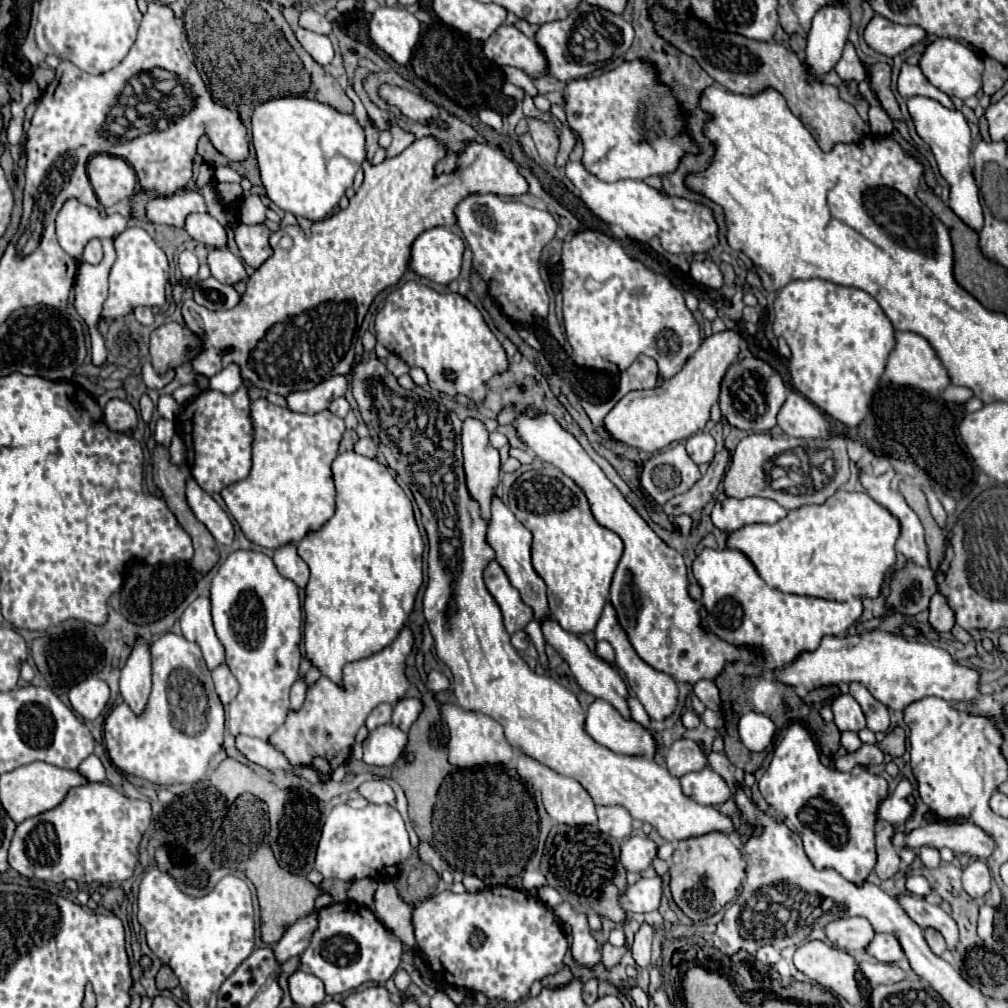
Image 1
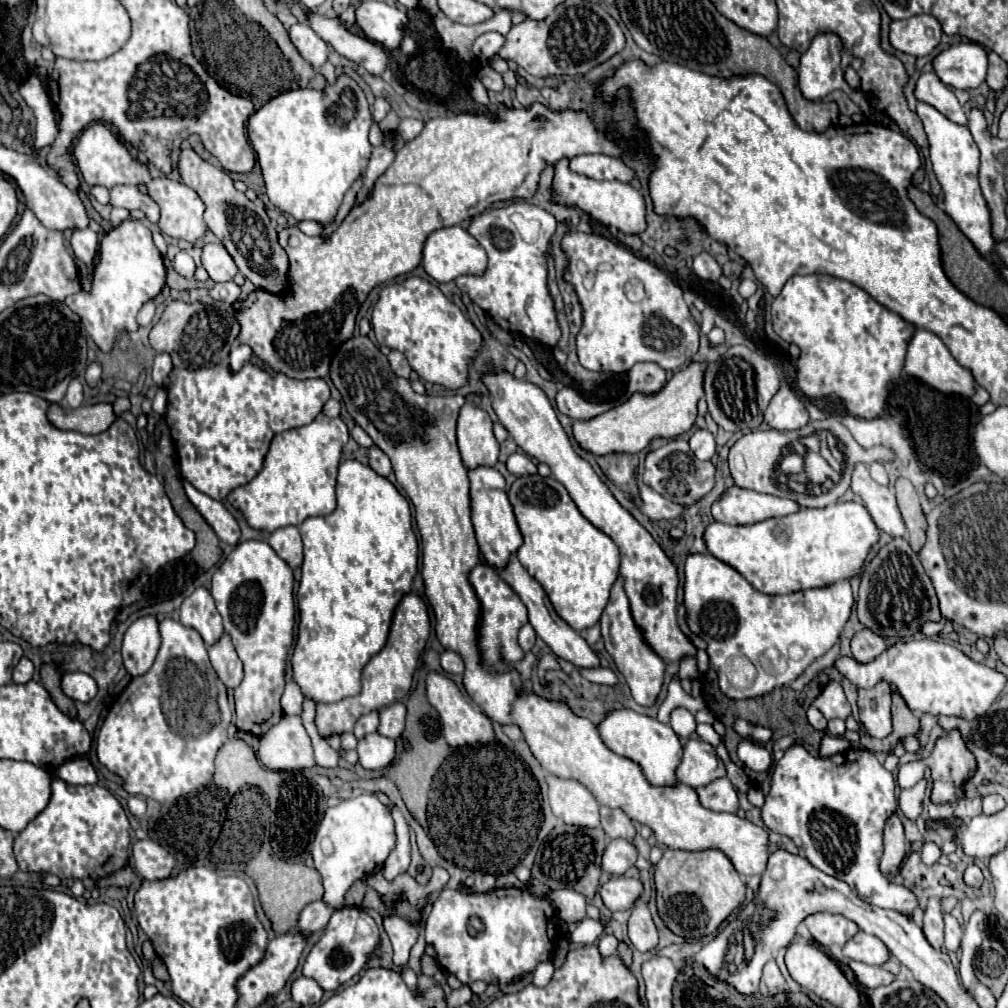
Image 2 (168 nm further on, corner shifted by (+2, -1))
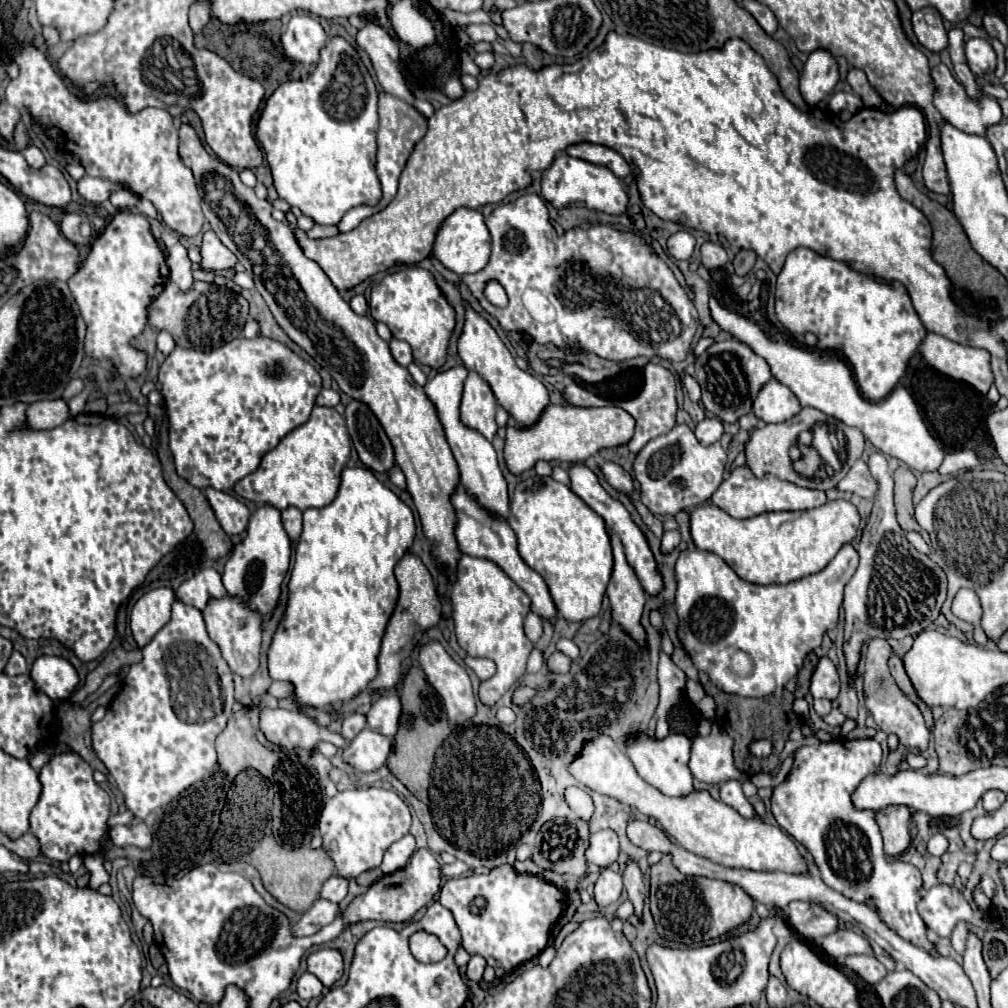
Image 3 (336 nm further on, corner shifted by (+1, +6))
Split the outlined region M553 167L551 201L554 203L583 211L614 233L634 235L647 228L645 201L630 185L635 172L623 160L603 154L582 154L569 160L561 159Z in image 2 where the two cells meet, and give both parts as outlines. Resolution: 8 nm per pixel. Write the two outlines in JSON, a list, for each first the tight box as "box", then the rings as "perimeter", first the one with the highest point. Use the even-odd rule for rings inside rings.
[{"box":[569,154,634,183],"perimeter":[[[582,154],[569,159],[572,172],[596,180],[615,180],[629,183],[634,179],[634,170],[627,167],[623,160],[603,154]]]},{"box":[551,158,647,235],"perimeter":[[[568,158],[561,159],[553,167],[554,181],[552,181],[551,201],[554,203],[583,211],[614,233],[622,232],[627,235],[634,235],[640,234],[647,228],[645,201],[642,194],[629,183],[621,183],[615,180],[596,180],[574,173],[569,168]]]}]

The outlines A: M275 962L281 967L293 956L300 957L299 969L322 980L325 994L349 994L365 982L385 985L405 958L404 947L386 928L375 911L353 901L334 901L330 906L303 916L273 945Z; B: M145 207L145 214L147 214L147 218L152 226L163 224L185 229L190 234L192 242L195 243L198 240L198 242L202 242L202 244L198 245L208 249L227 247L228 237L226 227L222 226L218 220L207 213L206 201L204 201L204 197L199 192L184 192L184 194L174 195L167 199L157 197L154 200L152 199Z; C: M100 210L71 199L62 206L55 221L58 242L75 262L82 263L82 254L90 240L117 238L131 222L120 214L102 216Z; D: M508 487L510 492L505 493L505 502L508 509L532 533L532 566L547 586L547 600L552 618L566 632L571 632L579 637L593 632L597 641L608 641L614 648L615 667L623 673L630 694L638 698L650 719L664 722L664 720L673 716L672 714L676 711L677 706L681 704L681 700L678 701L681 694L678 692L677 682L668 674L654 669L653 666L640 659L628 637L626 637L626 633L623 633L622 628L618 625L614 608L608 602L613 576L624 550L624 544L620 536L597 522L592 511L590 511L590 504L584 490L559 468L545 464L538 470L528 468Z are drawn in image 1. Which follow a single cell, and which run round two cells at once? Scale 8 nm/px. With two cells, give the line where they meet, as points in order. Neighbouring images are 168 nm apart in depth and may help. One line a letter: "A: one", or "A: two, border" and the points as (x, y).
A: two, border (317, 911), (315, 926), (310, 934), (308, 943), (298, 954)
B: two, border (206, 213), (192, 213), (184, 222), (185, 228)
C: one
D: two, border (608, 602), (603, 607), (593, 631)

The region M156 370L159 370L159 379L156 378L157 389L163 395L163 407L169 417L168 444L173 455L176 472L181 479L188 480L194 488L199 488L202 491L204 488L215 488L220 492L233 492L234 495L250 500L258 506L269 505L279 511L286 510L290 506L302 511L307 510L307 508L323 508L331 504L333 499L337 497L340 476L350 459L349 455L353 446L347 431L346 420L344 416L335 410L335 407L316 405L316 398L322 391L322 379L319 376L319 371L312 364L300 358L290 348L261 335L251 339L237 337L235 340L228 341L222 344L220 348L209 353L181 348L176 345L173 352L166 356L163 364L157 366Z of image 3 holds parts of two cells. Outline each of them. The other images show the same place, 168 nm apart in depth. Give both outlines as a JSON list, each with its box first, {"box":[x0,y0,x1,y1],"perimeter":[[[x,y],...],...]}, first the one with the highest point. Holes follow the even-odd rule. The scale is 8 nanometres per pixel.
[{"box":[156,335,322,493],"perimeter":[[[261,335],[255,338],[246,339],[243,337],[237,337],[233,341],[228,341],[220,348],[212,350],[209,353],[202,353],[202,351],[196,351],[193,349],[181,348],[180,346],[175,346],[173,352],[166,356],[165,361],[161,366],[157,366],[156,370],[159,370],[159,379],[157,381],[157,389],[161,391],[163,395],[164,403],[163,407],[167,411],[167,416],[169,417],[168,422],[168,444],[170,446],[170,452],[173,455],[174,466],[177,474],[181,479],[188,480],[188,482],[194,486],[194,488],[199,488],[199,490],[204,490],[204,488],[215,488],[220,492],[230,493],[235,487],[235,484],[255,472],[263,456],[273,450],[277,446],[278,441],[283,439],[291,430],[305,424],[311,416],[313,408],[316,406],[316,398],[322,391],[322,379],[319,376],[319,371],[315,369],[312,364],[306,362],[303,358],[300,358],[296,353],[294,353],[290,348],[284,346],[276,340],[264,337]]]},{"box":[232,405,352,511],"perimeter":[[[316,405],[309,420],[278,441],[277,446],[263,456],[259,468],[239,480],[232,492],[258,506],[269,505],[279,511],[290,506],[302,511],[323,508],[337,497],[340,476],[350,459],[352,446],[344,416],[335,407]]]}]

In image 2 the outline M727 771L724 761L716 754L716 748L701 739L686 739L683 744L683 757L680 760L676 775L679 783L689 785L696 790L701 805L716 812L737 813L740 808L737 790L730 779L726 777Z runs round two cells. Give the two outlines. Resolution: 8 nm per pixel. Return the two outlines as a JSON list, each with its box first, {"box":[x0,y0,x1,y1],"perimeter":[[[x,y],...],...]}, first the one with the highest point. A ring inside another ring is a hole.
[{"box":[676,739,726,789],"perimeter":[[[686,739],[683,744],[683,757],[676,775],[679,783],[693,789],[708,786],[716,779],[726,777],[724,761],[716,754],[716,748],[701,739]]]},{"box":[696,777,740,813],"perimeter":[[[723,777],[696,789],[701,805],[716,812],[737,813],[740,808],[737,790],[730,779]]]}]

